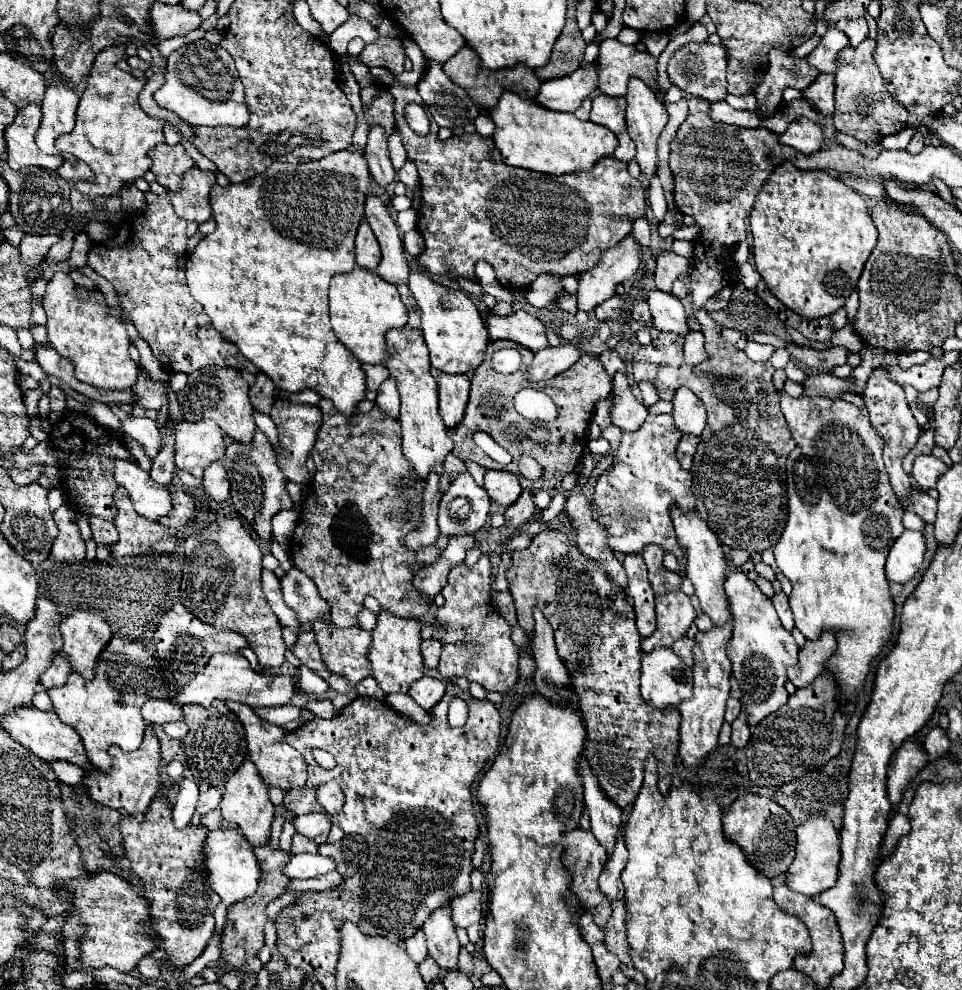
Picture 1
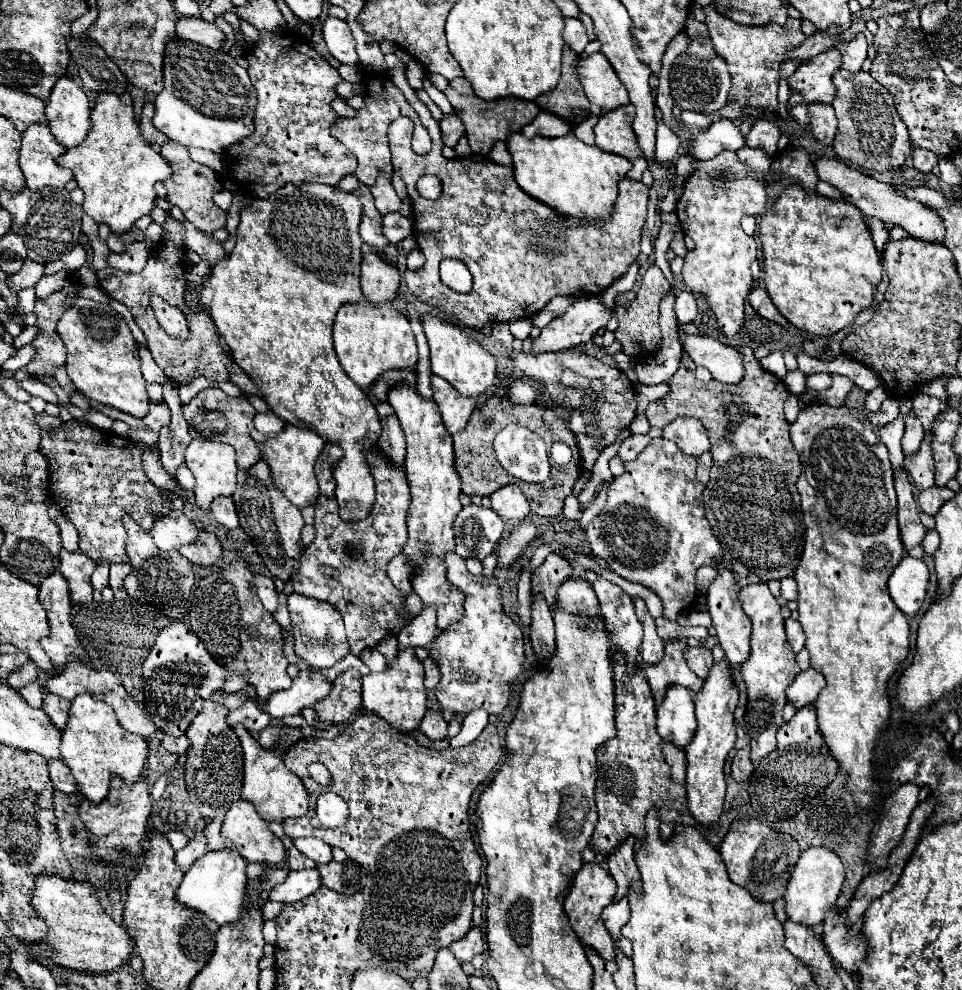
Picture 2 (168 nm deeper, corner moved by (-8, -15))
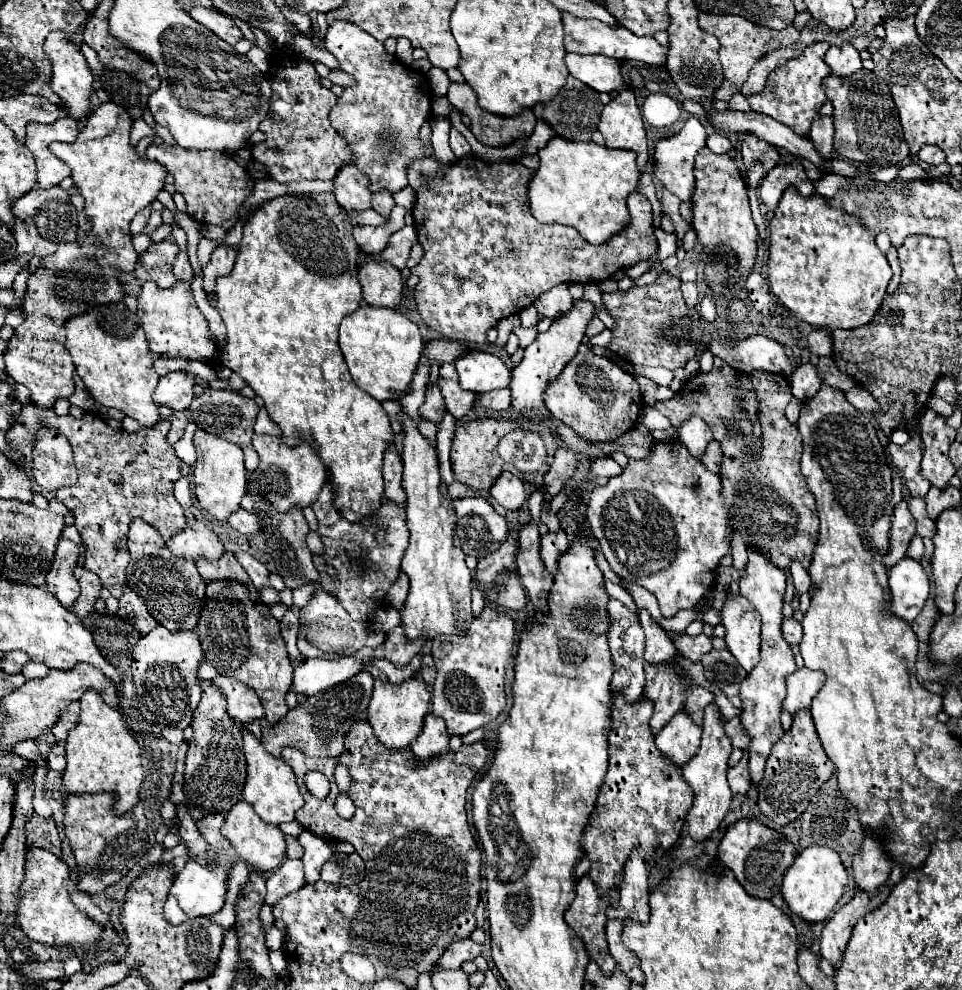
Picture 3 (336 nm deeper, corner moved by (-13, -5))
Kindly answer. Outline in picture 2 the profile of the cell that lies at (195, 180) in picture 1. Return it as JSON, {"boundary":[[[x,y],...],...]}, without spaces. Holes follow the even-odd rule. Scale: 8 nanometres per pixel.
{"boundary":[[[185,220],[185,228],[187,228],[187,234],[185,234],[185,248],[197,252],[201,258],[205,258],[211,266],[215,262],[219,262],[221,258],[225,258],[225,250],[221,248],[221,244],[213,238],[213,234],[205,234],[201,232],[199,228],[195,228],[193,224],[189,224]]]}

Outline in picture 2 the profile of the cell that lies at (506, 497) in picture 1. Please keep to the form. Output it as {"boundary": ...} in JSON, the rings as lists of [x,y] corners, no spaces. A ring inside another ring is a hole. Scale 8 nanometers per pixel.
{"boundary":[[[517,484],[503,486],[491,494],[491,508],[505,520],[523,522],[529,516],[529,502]]]}

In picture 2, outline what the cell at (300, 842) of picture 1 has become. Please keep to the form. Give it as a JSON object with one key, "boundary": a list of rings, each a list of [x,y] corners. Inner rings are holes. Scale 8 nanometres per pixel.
{"boundary":[[[289,848],[289,858],[287,858],[287,866],[291,870],[301,870],[301,868],[315,868],[315,864],[305,856],[301,854],[297,848]]]}

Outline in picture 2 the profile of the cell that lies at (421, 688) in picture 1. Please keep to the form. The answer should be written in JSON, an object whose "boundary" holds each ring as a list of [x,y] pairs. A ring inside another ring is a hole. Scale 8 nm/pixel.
{"boundary":[[[427,710],[427,714],[423,716],[423,722],[421,722],[419,730],[421,730],[427,738],[431,738],[431,740],[447,738],[445,718],[443,718],[441,712],[437,712],[437,710]]]}

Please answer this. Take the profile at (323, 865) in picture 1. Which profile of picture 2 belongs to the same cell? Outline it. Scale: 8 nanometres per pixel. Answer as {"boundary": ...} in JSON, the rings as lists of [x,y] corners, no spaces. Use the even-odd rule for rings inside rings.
{"boundary":[[[311,868],[311,870],[291,870],[287,880],[283,884],[275,886],[269,892],[269,900],[293,904],[293,902],[299,902],[299,900],[311,896],[319,886],[321,886],[321,876],[319,876],[317,868]]]}

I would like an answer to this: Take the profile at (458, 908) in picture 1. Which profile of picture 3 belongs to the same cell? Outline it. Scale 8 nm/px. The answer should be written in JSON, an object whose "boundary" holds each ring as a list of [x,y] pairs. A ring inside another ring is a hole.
{"boundary":[[[470,938],[452,942],[446,948],[446,952],[442,954],[442,958],[436,962],[434,970],[438,970],[438,968],[442,968],[442,970],[458,970],[464,962],[474,960],[476,956],[480,956],[480,952],[482,952],[482,946],[472,942]]]}

